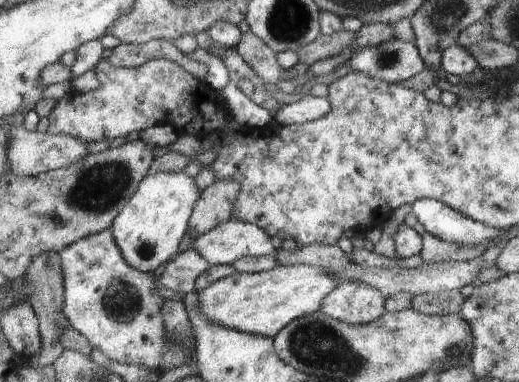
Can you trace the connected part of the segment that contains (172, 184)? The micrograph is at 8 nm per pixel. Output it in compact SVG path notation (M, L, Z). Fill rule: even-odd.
M159 172L159 174L149 174L137 194L133 196L131 202L113 224L113 235L117 240L117 244L121 248L121 252L125 256L125 260L129 262L130 266L141 270L148 274L154 274L163 266L173 261L173 256L177 256L181 252L181 240L187 236L190 230L192 219L197 208L197 204L203 198L203 190L197 184L197 177L192 178L185 172Z

